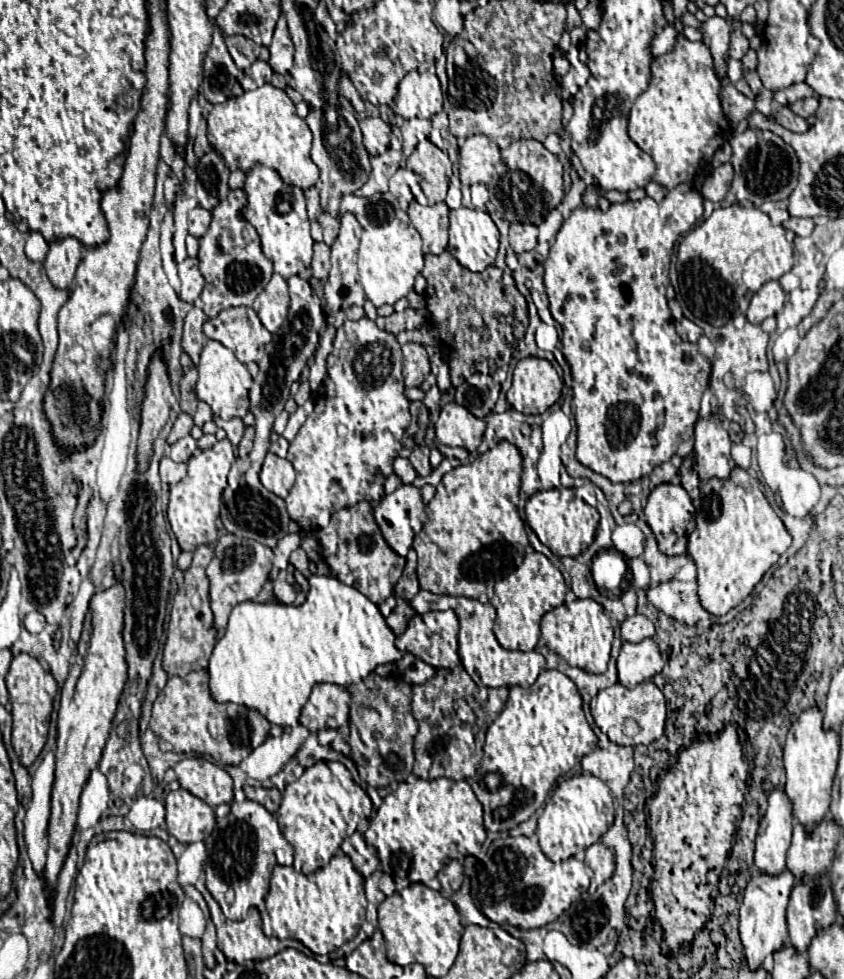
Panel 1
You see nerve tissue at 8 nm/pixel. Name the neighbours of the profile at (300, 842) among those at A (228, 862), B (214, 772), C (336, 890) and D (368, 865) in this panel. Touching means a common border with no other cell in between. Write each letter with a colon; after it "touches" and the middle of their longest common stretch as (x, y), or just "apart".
A: touches (285, 839)
B: apart
C: touches (316, 869)
D: touches (346, 837)

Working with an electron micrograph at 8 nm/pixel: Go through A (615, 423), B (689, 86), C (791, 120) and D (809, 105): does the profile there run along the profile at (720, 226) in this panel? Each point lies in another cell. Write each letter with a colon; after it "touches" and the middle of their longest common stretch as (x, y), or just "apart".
A: touches (688, 231)
B: apart
C: apart
D: apart

